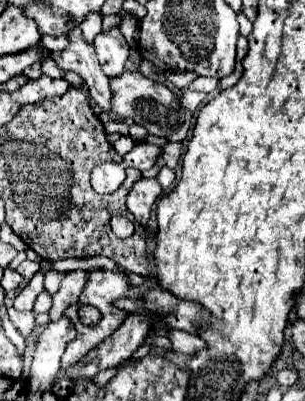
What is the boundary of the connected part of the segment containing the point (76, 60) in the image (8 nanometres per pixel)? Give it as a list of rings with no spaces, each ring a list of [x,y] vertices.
[[[73,29],[69,35],[69,47],[65,51],[53,53],[53,61],[59,65],[59,69],[65,71],[77,71],[83,81],[89,87],[91,99],[97,101],[97,105],[109,113],[111,121],[121,121],[117,113],[111,111],[111,89],[109,89],[109,79],[105,73],[99,69],[99,61],[95,61],[95,49],[87,45],[81,37],[81,29]]]

